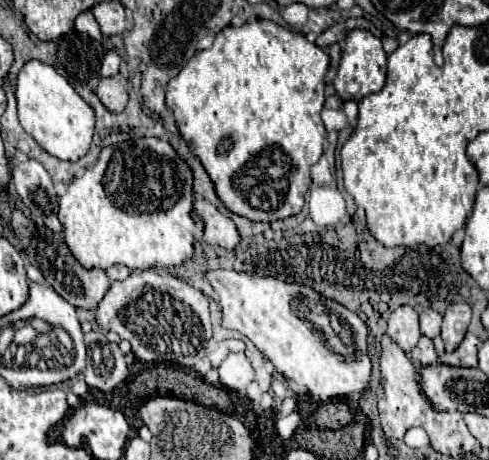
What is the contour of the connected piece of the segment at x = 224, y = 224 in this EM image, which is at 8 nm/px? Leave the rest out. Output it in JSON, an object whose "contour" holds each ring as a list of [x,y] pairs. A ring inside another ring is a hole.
{"contour":[[[196,193],[194,213],[204,221],[204,241],[210,245],[220,245],[226,249],[234,249],[240,241],[236,225],[232,219],[222,215],[212,203],[208,203],[202,195]]]}

